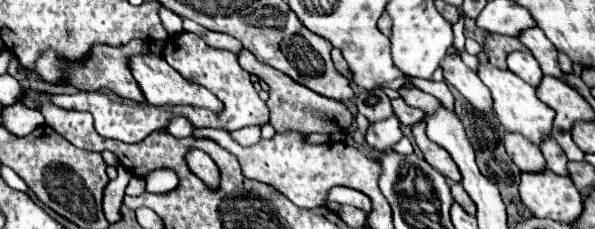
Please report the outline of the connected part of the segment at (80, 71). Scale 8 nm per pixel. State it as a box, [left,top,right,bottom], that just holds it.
[34,39,150,101]

